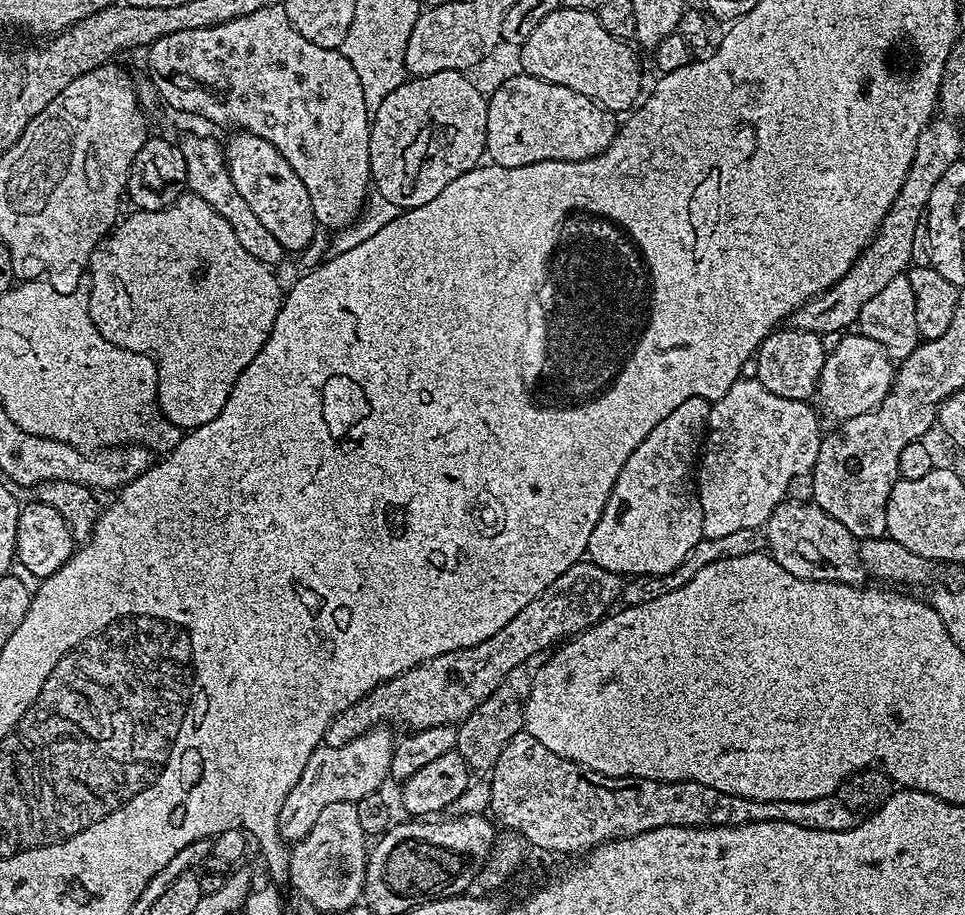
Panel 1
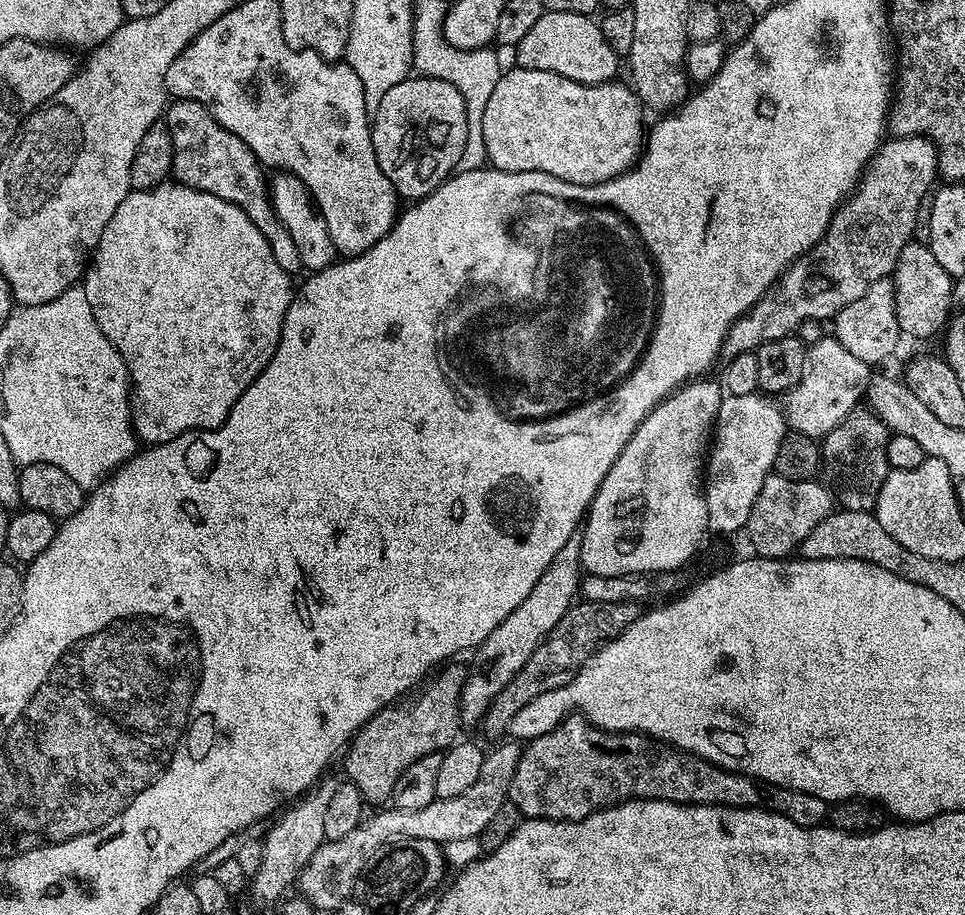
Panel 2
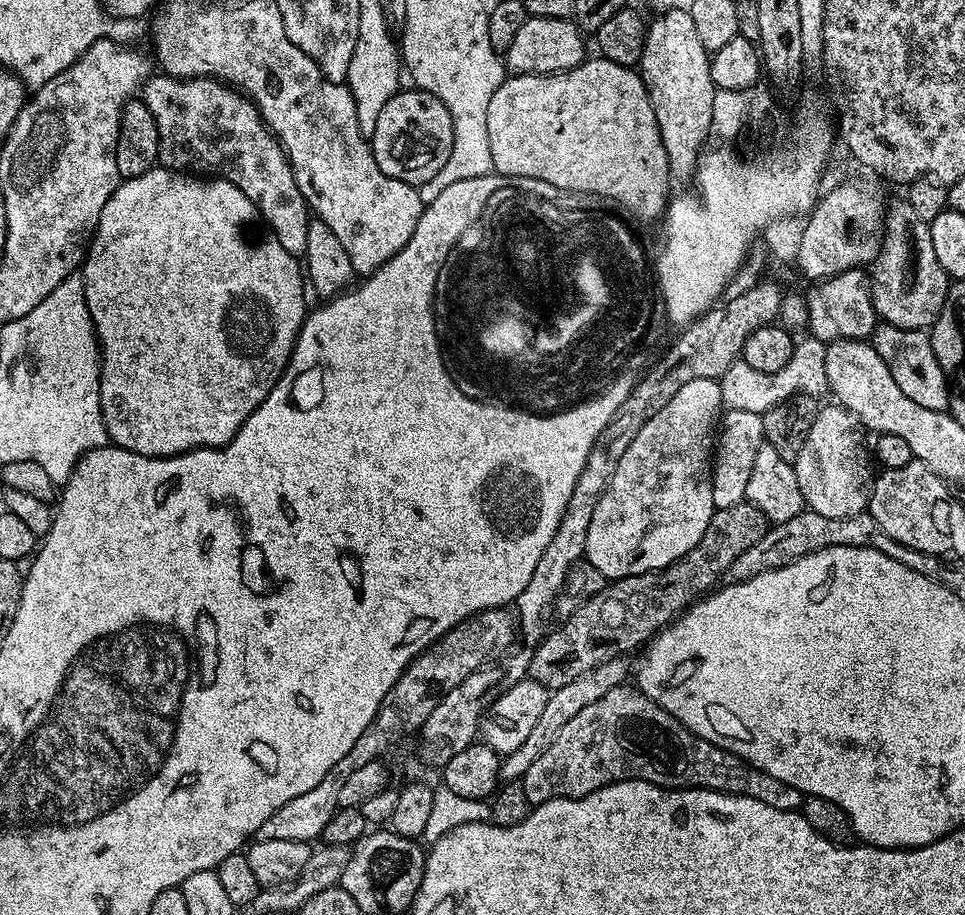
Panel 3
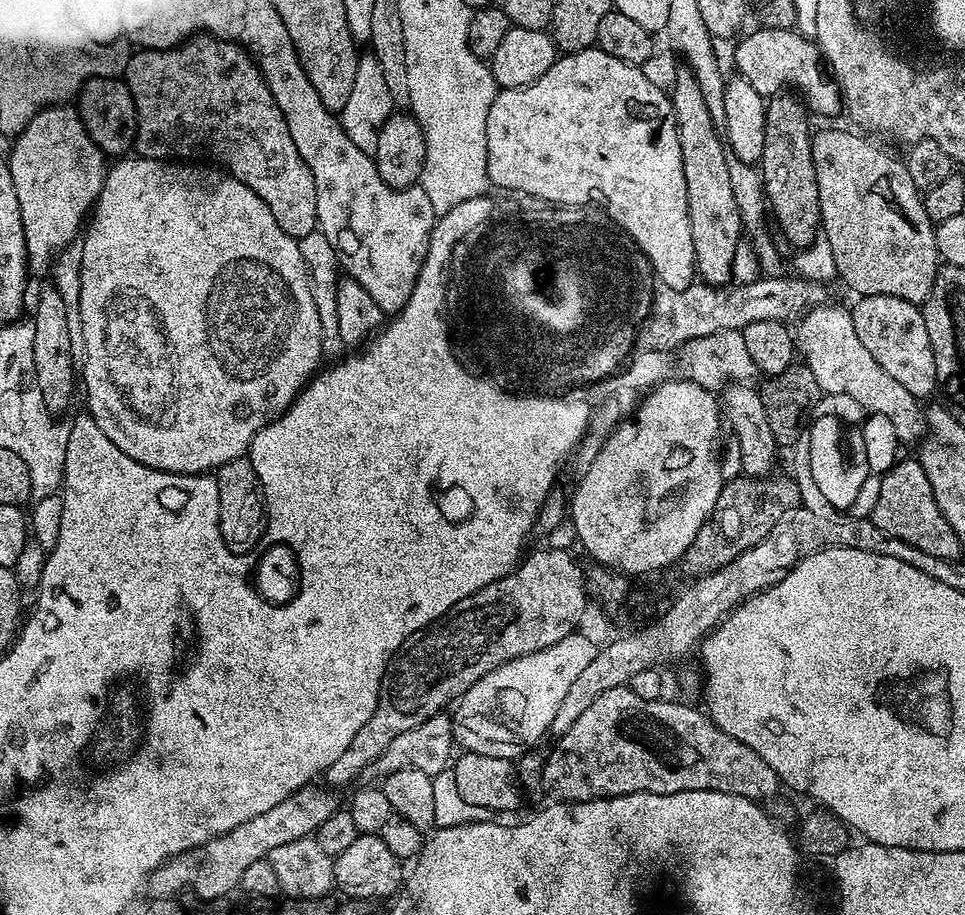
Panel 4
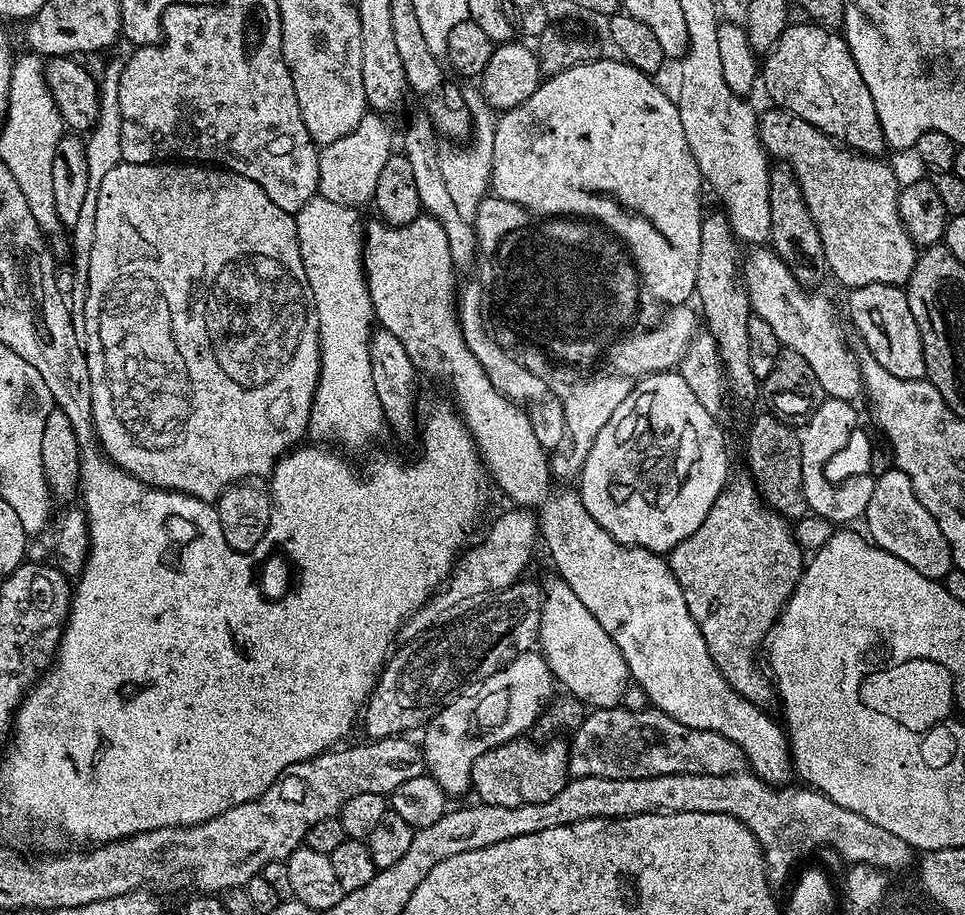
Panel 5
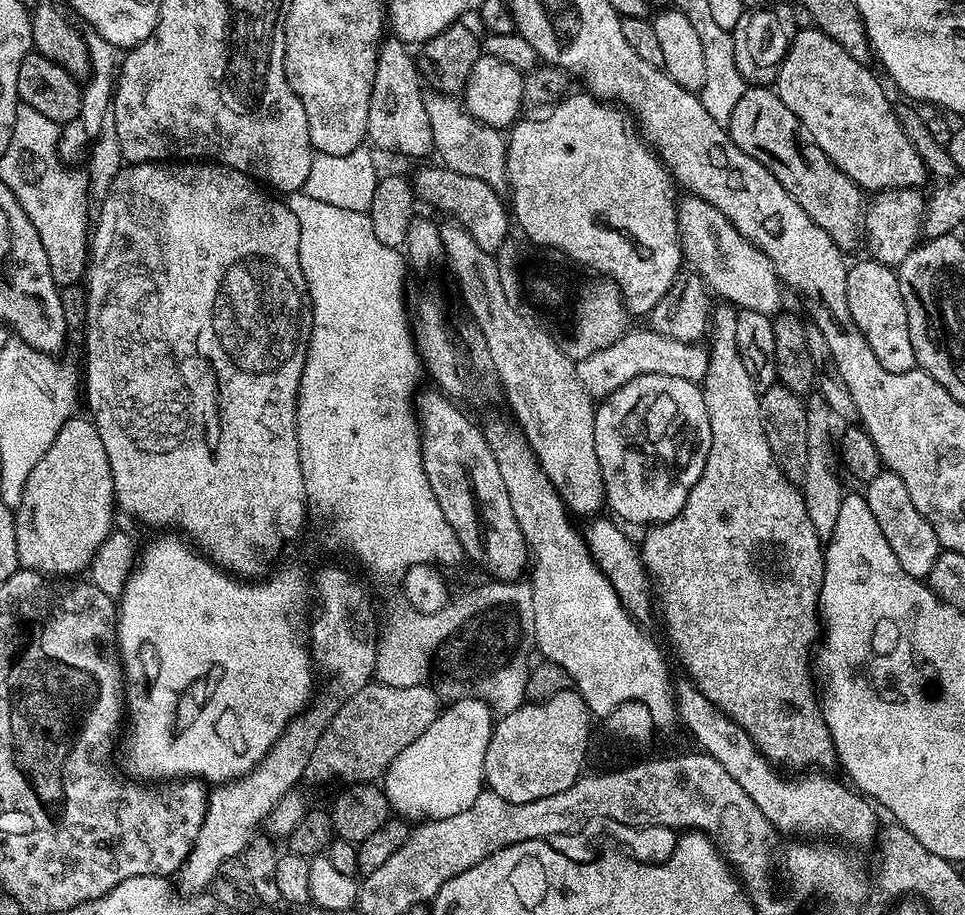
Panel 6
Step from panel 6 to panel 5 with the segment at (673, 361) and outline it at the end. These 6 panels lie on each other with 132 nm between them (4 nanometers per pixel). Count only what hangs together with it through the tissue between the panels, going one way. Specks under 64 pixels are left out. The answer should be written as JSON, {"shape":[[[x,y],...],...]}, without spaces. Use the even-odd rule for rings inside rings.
{"shape":[[[611,374],[609,378],[595,380],[590,384],[580,384],[568,398],[568,413],[564,415],[564,431],[567,446],[553,451],[550,456],[552,475],[557,481],[575,481],[580,475],[584,459],[588,457],[594,438],[598,438],[598,430],[610,422],[610,414],[618,410],[618,406],[630,394],[634,380],[627,374]]]}

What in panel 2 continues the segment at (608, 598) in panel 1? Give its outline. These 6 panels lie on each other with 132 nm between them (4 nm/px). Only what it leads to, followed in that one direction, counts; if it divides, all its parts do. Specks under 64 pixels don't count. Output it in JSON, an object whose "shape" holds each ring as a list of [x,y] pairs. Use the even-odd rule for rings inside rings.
{"shape":[[[460,662],[441,667],[440,676],[433,675],[411,698],[401,699],[374,714],[374,718],[366,721],[352,737],[342,756],[344,772],[348,775],[345,777],[356,785],[367,803],[369,800],[376,804],[372,806],[387,805],[406,766],[414,766],[414,762],[426,754],[443,753],[457,743],[459,736],[456,735],[462,729],[460,695],[464,689],[466,668],[456,663]]]}

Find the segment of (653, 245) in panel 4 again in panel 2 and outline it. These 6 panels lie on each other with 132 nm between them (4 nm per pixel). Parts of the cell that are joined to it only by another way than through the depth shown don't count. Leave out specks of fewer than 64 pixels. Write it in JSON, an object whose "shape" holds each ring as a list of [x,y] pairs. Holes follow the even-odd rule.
{"shape":[[[509,68],[494,86],[494,94],[486,102],[486,114],[482,114],[482,138],[486,138],[491,167],[503,172],[545,172],[566,182],[597,184],[621,176],[640,159],[646,139],[645,109],[627,83],[583,84],[546,70]]]}

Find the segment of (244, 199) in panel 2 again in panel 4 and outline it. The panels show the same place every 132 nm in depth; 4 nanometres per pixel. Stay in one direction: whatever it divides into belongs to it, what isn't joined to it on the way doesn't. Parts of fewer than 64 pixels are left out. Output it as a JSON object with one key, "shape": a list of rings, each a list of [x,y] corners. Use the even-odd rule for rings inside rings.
{"shape":[[[196,38],[174,51],[149,51],[145,56],[148,57],[126,80],[136,103],[136,112],[140,115],[143,139],[138,148],[144,151],[141,153],[153,160],[203,162],[215,166],[250,186],[250,190],[270,206],[270,214],[274,214],[278,226],[282,226],[286,234],[300,241],[317,231],[320,219],[316,183],[290,134],[284,112],[255,59],[241,45],[215,38]]]}

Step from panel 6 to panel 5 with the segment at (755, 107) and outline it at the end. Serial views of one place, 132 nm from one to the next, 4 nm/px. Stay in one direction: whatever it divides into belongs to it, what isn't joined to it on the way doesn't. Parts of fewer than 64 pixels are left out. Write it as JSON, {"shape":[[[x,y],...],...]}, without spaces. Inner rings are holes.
{"shape":[[[772,106],[769,109],[769,112],[761,111],[758,116],[760,140],[768,156],[781,165],[787,165],[796,176],[806,206],[809,207],[821,234],[827,271],[832,276],[836,275],[837,282],[845,284],[845,289],[848,290],[871,284],[907,285],[916,265],[918,249],[912,235],[904,229],[900,217],[898,198],[901,185],[896,184],[891,166],[883,164],[883,159],[866,156],[863,152],[854,152],[847,146],[841,146],[810,122],[782,107]]]}

